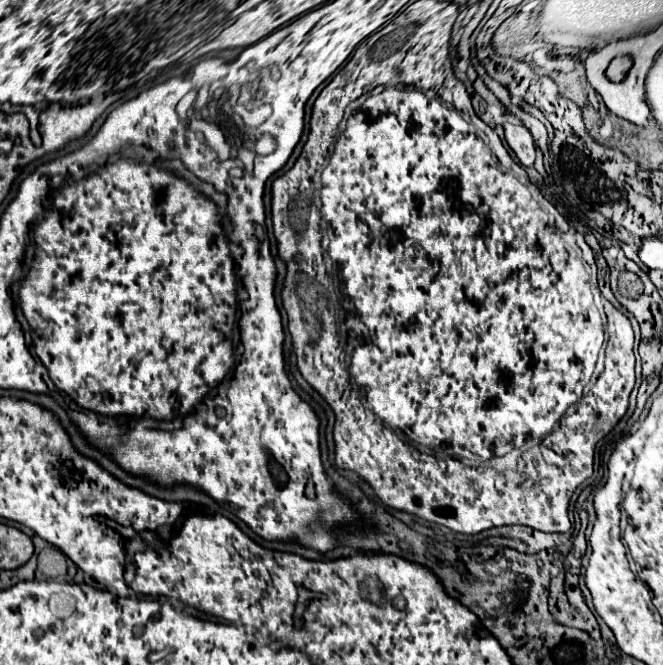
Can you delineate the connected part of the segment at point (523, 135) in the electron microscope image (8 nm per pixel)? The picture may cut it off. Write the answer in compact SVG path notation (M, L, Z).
M504 122L504 134L506 134L506 142L512 148L512 152L516 154L516 158L524 164L524 166L532 166L534 164L534 138L530 134L530 130L525 126L514 126L510 122Z

